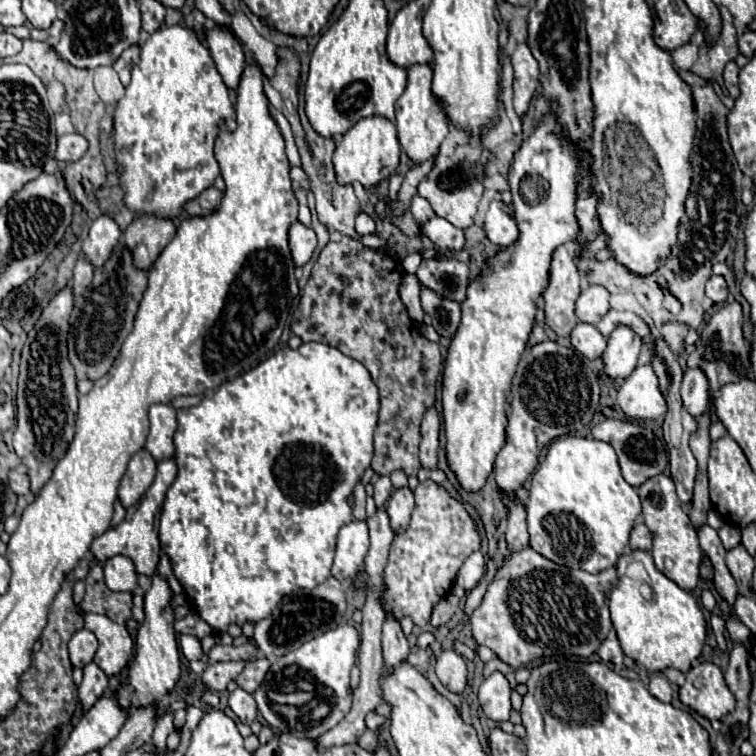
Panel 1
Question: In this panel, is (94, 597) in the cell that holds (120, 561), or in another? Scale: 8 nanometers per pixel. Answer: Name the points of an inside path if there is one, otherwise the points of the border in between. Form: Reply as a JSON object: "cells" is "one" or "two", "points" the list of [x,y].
{"cells":"two","points":[[100,563],[103,569],[106,585],[112,591],[128,592],[133,594]]}

